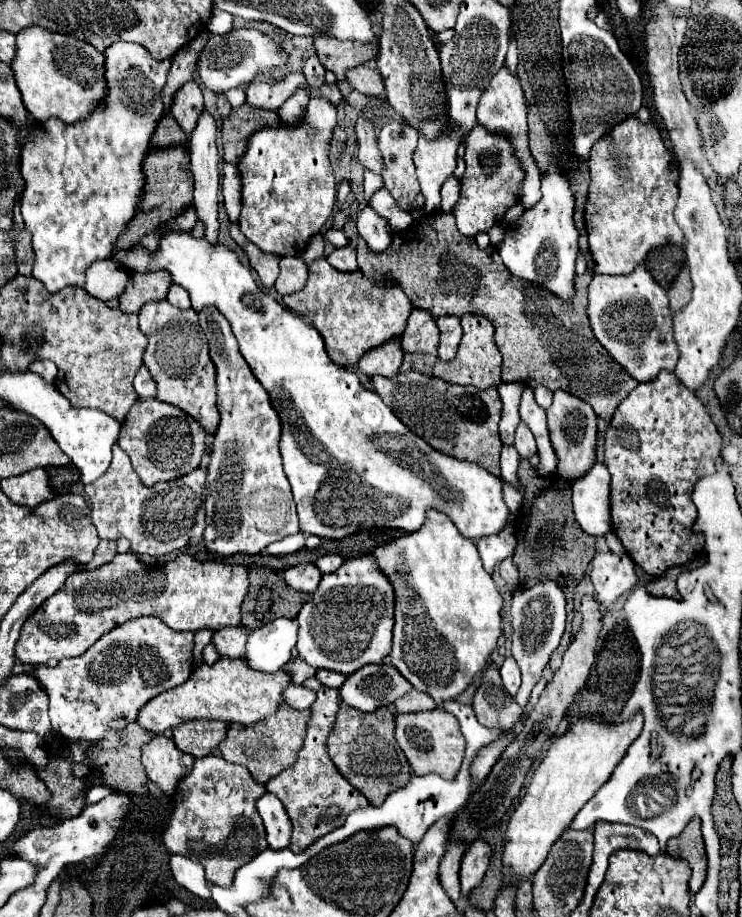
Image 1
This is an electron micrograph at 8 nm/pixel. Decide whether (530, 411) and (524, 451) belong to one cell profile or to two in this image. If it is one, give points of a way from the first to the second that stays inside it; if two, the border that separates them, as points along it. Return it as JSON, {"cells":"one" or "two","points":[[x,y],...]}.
{"cells":"two","points":[[520,420],[523,420],[529,426],[529,429],[531,429],[531,431],[533,432],[538,447],[538,454]]}

